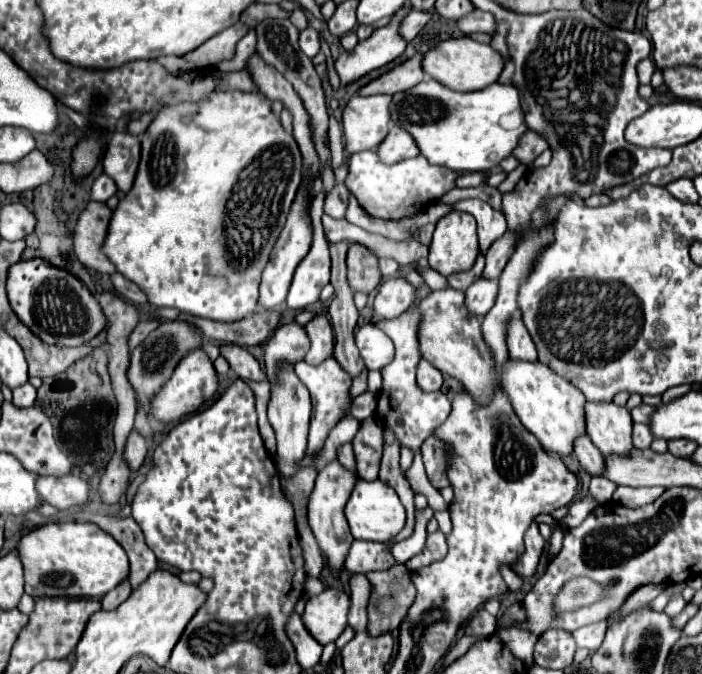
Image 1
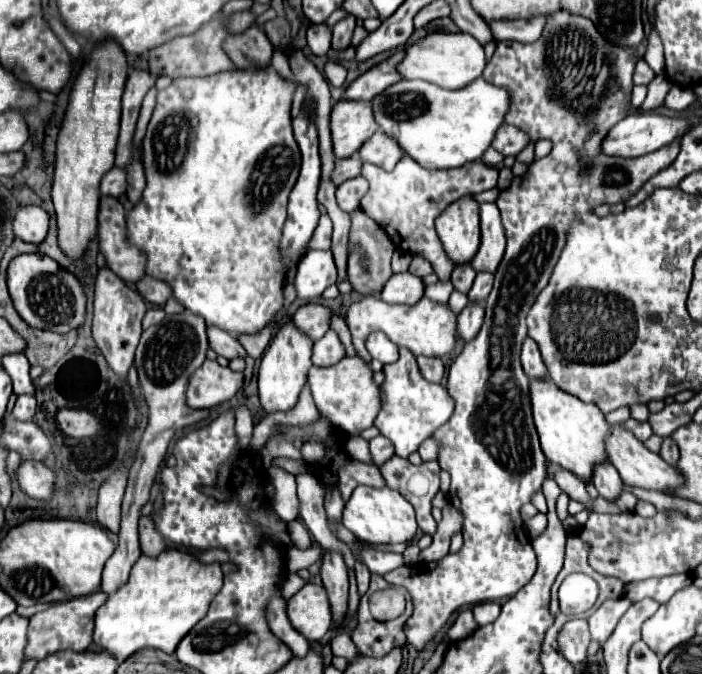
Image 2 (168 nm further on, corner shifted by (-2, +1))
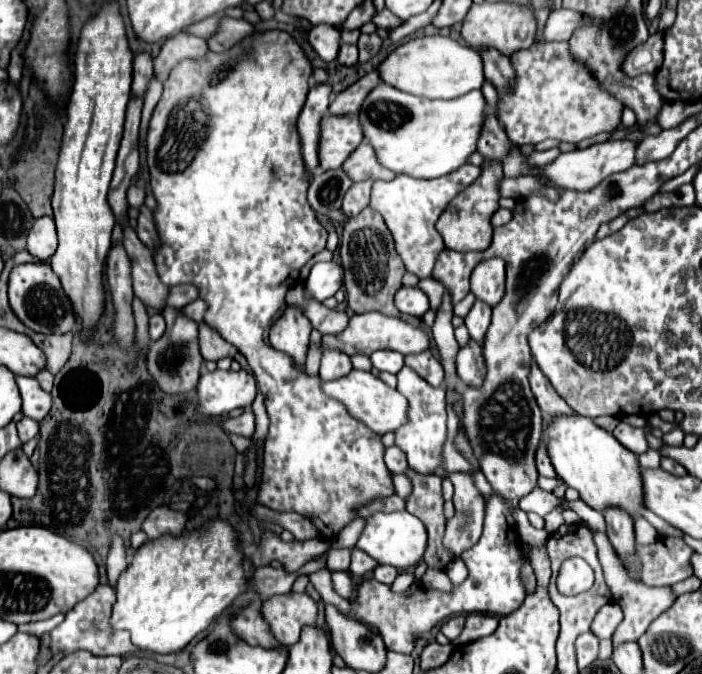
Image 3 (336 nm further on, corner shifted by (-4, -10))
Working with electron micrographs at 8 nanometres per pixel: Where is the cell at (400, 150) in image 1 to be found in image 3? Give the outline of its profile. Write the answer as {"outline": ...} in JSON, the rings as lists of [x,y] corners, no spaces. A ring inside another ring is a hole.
{"outline":[[[362,143],[342,165],[344,171],[348,171],[350,179],[354,181],[366,181],[366,179],[384,179],[384,181],[392,181],[396,177],[394,171],[388,171],[386,167],[380,165],[376,151],[368,145]]]}

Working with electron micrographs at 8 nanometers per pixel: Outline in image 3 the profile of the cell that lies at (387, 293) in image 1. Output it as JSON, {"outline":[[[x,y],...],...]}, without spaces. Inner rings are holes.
{"outline":[[[400,287],[394,297],[394,303],[400,313],[414,317],[422,317],[430,309],[428,295],[418,287]]]}

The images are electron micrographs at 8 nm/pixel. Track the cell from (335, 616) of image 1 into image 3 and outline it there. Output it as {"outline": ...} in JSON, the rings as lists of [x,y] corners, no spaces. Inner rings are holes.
{"outline":[[[286,593],[276,595],[262,603],[262,615],[268,619],[272,633],[282,645],[294,645],[300,639],[300,631],[304,627],[316,627],[318,621],[318,605],[316,601],[302,593]]]}

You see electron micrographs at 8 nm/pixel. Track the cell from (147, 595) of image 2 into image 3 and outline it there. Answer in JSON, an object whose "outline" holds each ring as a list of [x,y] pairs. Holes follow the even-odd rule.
{"outline":[[[214,521],[214,523],[206,525],[200,531],[182,535],[182,539],[156,539],[156,543],[146,543],[140,551],[136,551],[130,567],[126,567],[126,571],[118,577],[118,583],[116,583],[116,603],[114,603],[112,617],[110,617],[110,629],[112,631],[126,629],[130,633],[132,645],[138,647],[138,649],[142,649],[142,651],[152,651],[152,653],[160,653],[160,655],[174,653],[174,651],[184,649],[196,635],[200,635],[202,631],[206,631],[208,625],[214,621],[214,617],[220,615],[222,611],[226,611],[232,605],[232,601],[236,599],[236,595],[240,591],[244,591],[244,589],[246,589],[246,575],[244,575],[244,567],[242,567],[242,551],[240,551],[240,547],[236,543],[236,533],[234,533],[234,529],[228,523]]]}

